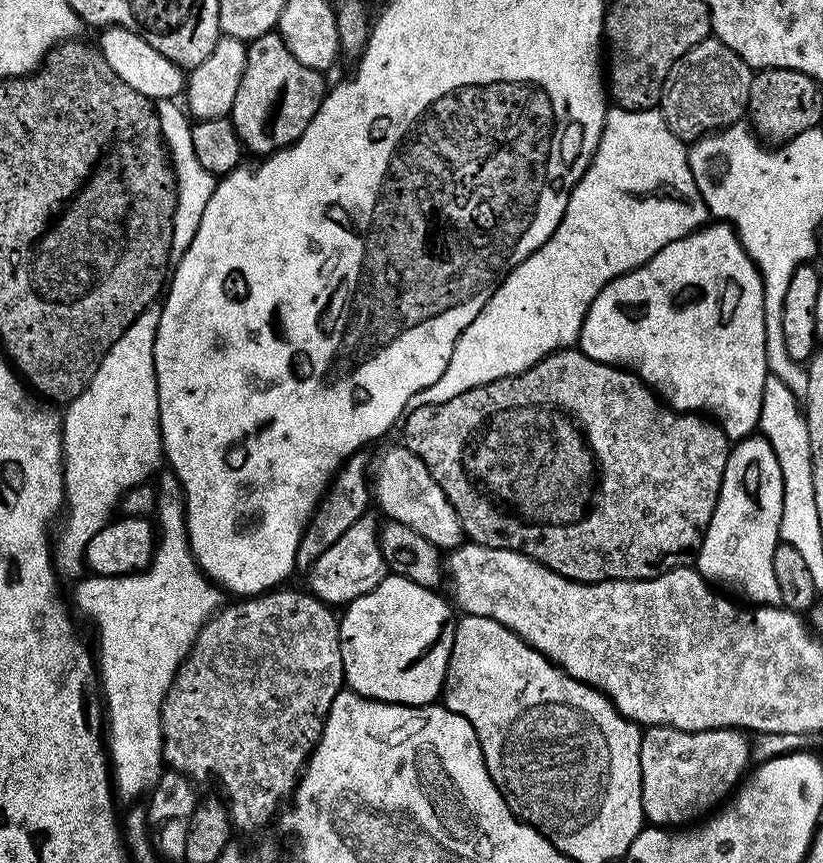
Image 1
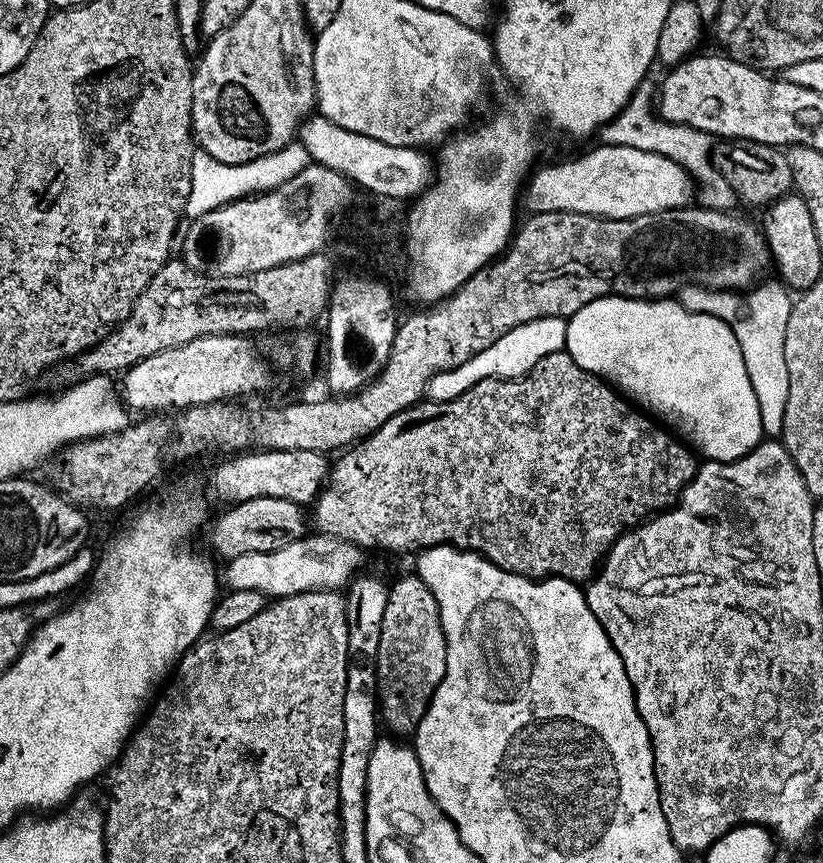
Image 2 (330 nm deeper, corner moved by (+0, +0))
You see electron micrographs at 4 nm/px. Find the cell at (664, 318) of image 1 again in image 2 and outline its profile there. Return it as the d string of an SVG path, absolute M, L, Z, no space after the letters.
M625 296L598 298L567 317L564 347L582 370L594 373L633 401L636 399L641 409L651 410L657 417L664 416L663 423L690 442L701 457L741 460L747 452L755 450L764 436L762 414L750 374L746 374L742 346L738 346L734 330L721 316L687 308L678 301L676 298L635 300Z

